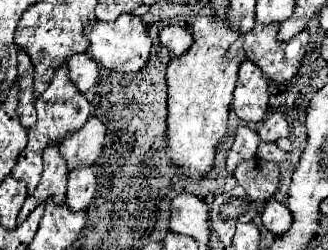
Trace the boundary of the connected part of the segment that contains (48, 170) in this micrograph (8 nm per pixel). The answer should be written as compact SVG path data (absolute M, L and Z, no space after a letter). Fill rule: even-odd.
M58 142L48 144L44 150L44 172L42 178L34 190L34 194L30 194L18 214L18 224L22 224L26 220L26 216L46 198L54 198L54 202L64 202L66 198L66 182L68 182L68 168L66 162L60 154L60 146Z

